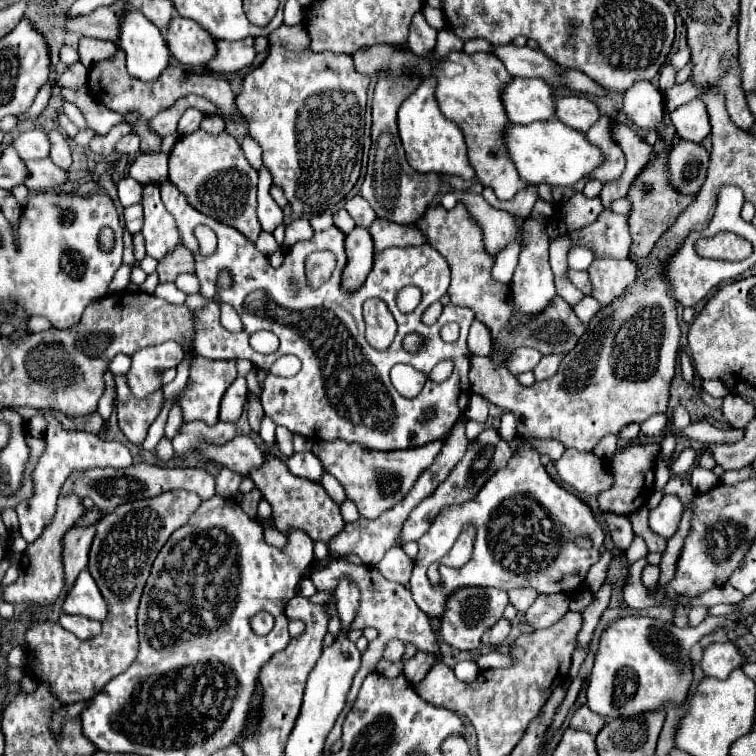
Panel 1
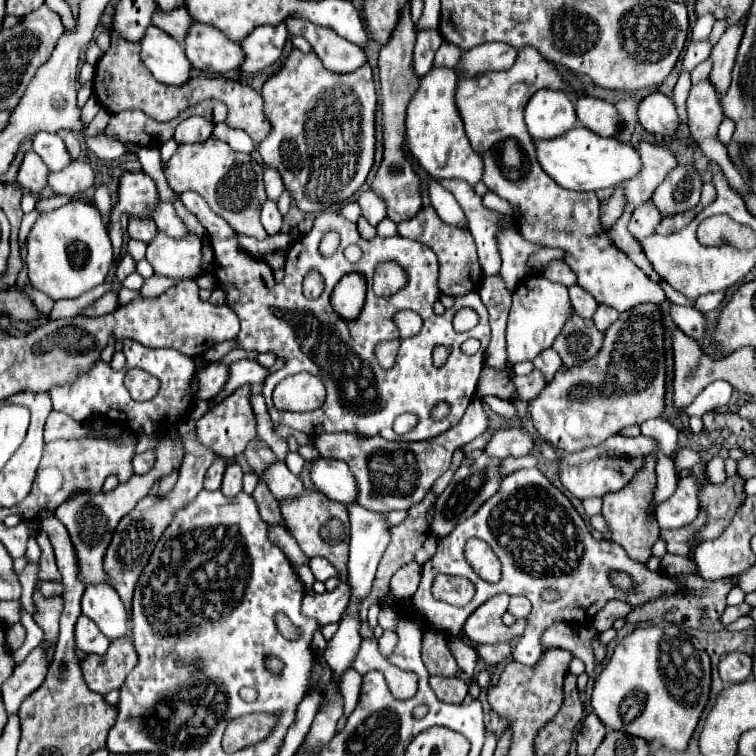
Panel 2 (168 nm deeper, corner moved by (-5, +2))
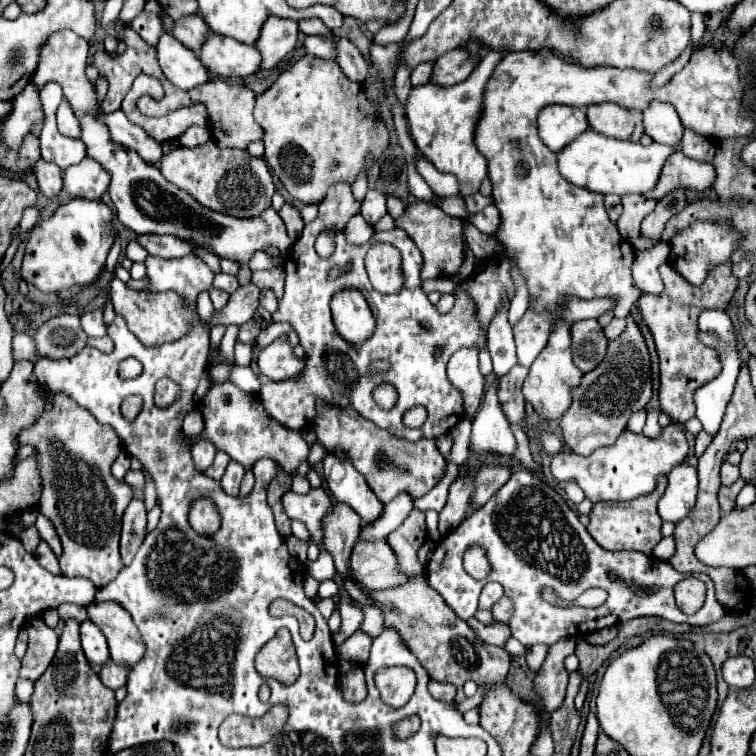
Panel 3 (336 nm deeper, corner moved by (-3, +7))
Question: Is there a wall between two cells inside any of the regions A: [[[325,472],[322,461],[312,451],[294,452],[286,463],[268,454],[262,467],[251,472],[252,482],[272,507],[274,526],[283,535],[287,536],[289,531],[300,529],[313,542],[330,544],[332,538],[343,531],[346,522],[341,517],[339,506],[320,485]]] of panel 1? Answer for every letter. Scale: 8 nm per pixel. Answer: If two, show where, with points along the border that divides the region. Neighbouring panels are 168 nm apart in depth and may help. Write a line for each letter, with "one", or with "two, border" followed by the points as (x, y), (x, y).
A: two, border (286, 463), (285, 465), (295, 475), (313, 480), (319, 484)

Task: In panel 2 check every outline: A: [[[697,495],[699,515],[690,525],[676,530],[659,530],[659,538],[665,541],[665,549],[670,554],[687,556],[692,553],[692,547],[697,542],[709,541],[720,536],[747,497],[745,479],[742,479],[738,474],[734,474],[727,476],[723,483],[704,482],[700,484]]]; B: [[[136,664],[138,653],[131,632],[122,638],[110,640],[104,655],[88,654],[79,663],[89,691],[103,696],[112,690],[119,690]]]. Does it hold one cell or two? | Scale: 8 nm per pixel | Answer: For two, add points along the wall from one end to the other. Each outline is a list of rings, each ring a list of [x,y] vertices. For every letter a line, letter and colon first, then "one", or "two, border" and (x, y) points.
A: two, border (699, 512), (703, 513), (704, 524), (690, 540), (692, 546)
B: one

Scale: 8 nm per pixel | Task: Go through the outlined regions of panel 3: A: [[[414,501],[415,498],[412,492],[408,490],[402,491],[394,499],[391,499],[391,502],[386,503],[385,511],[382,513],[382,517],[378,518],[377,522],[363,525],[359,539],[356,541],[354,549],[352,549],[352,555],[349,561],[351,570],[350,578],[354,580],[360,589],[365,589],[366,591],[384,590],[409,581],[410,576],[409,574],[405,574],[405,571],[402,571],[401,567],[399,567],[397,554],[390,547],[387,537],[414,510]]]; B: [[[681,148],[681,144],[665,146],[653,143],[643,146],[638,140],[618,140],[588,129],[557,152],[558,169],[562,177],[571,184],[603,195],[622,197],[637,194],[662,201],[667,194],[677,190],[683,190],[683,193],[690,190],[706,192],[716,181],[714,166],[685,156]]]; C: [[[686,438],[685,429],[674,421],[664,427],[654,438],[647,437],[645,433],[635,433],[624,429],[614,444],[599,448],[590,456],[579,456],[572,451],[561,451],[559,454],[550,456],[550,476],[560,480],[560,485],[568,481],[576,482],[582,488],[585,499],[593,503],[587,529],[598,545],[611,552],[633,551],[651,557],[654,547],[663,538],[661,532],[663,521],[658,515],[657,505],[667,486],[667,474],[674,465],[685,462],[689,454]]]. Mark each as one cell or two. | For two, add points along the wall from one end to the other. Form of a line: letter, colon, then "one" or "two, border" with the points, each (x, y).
A: two, border (359, 539), (373, 540), (386, 539)
B: two, border (680, 151), (674, 151), (665, 160), (661, 167), (660, 177), (645, 195)
C: two, border (666, 477), (662, 475), (655, 488), (647, 494), (627, 500), (593, 503)

